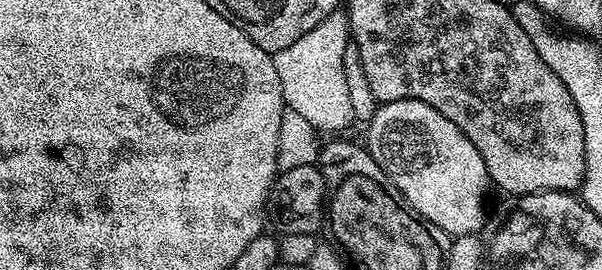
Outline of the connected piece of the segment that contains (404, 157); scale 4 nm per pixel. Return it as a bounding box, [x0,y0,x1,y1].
[366,100,490,238]

